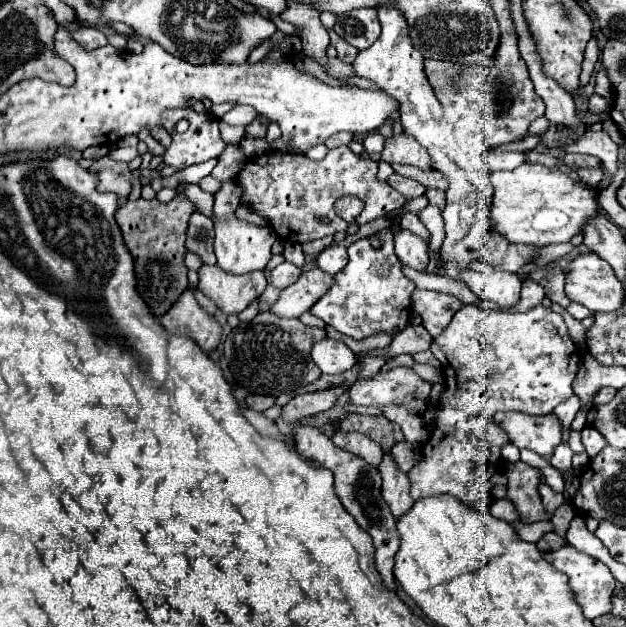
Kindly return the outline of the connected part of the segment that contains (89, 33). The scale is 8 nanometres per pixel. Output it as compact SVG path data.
M81 26L79 30L71 32L71 36L85 48L85 50L95 50L101 46L107 46L107 36L93 26Z

